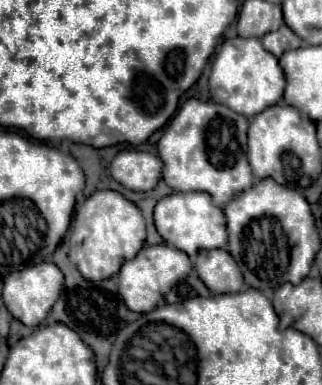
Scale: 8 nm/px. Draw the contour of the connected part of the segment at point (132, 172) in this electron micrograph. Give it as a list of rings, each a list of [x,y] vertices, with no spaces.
[[[122,150],[110,164],[110,174],[128,190],[148,192],[156,186],[162,174],[162,162],[150,152]]]

